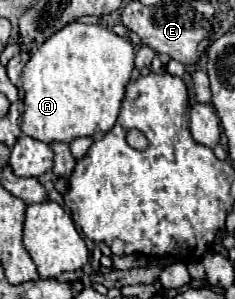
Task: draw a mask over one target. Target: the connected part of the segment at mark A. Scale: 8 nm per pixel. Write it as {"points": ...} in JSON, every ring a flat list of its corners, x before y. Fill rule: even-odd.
{"points":[[72,22,32,52,24,68,22,132,40,142,70,142,80,136,106,134,124,102,124,90,134,70,134,46,102,24]]}

